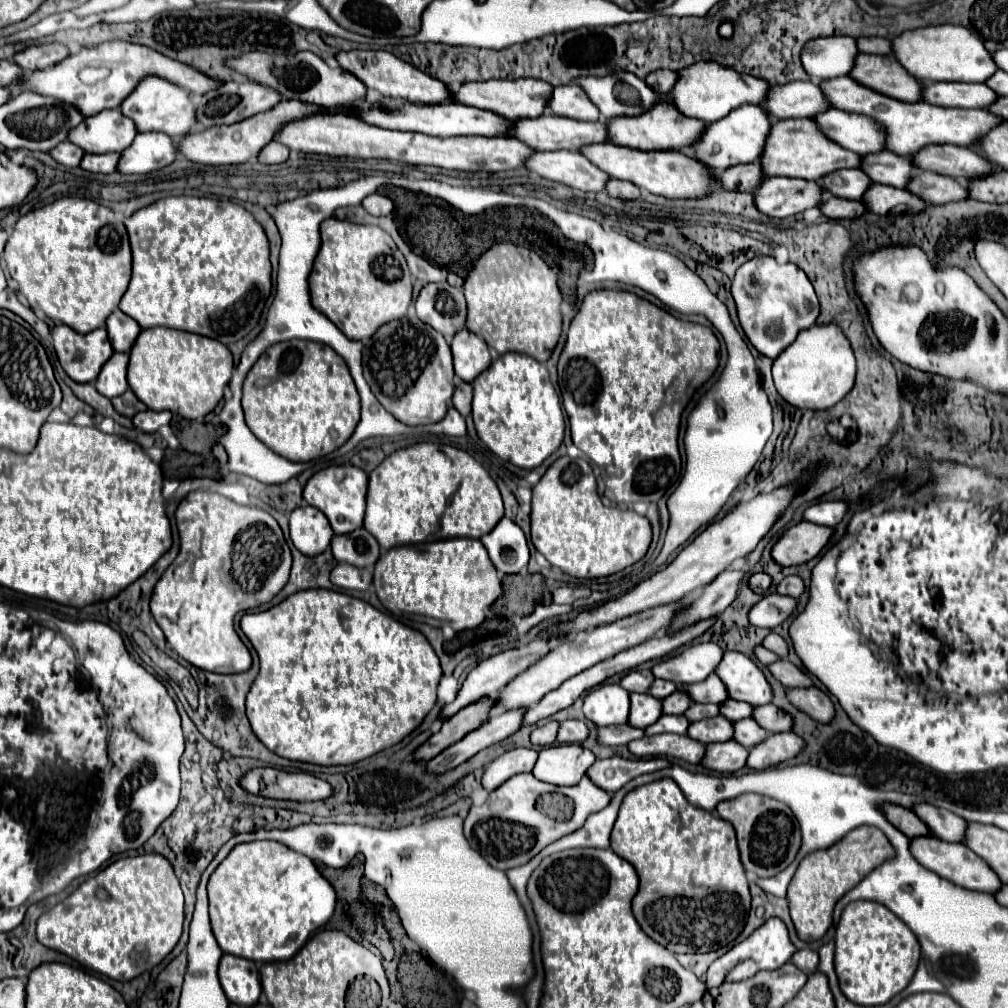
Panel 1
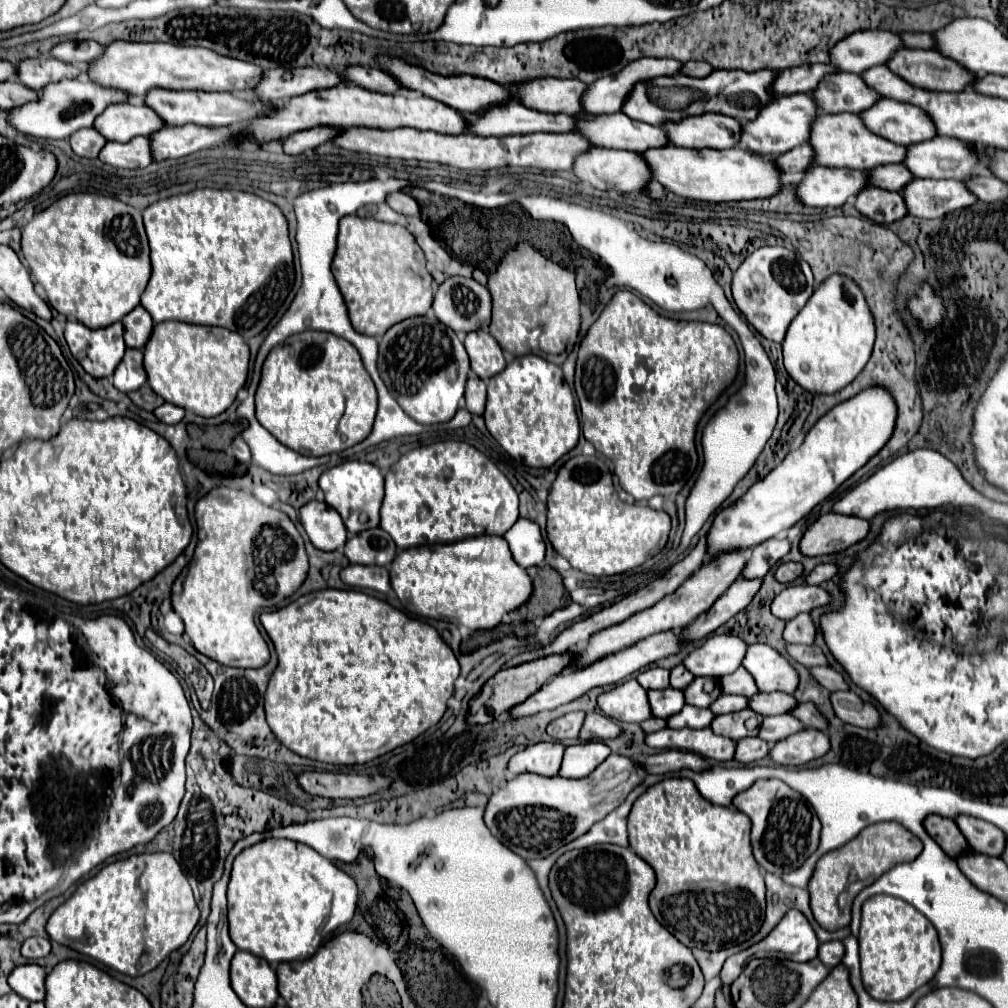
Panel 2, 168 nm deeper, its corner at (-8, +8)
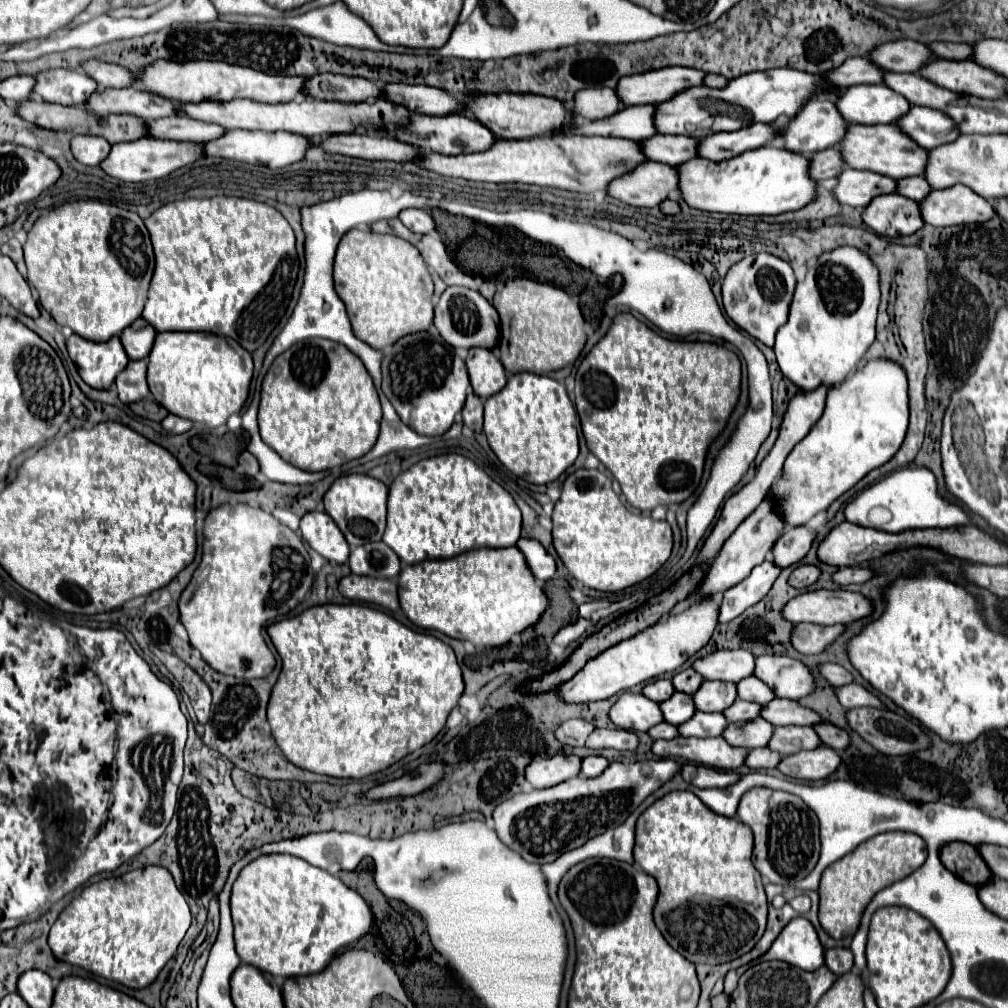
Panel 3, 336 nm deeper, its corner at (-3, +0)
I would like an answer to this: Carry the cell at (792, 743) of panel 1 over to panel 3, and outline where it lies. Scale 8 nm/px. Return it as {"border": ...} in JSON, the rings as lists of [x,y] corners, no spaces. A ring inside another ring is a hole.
{"border":[[[820,746],[816,750],[802,750],[798,754],[786,756],[780,762],[778,770],[798,780],[824,780],[830,774],[834,774],[838,766],[840,756],[832,748]]]}

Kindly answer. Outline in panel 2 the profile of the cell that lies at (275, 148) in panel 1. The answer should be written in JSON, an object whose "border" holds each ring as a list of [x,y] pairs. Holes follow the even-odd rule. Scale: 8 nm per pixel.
{"border":[[[317,126],[317,128],[295,132],[293,136],[287,136],[281,142],[283,144],[283,152],[285,154],[301,154],[307,148],[317,148],[319,144],[329,142],[333,136],[337,136],[337,132],[339,132],[339,128],[325,128],[325,126]]]}

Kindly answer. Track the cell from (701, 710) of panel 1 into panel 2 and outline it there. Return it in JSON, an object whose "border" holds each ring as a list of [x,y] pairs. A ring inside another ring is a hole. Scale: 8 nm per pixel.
{"border":[[[721,694],[711,706],[709,710],[717,716],[717,714],[729,714],[729,712],[739,712],[747,706],[749,698],[745,696],[729,696],[729,694]]]}

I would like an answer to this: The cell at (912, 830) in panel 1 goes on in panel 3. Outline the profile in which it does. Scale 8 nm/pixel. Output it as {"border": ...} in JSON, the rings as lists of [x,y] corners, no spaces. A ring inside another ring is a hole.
{"border":[[[964,842],[946,844],[940,852],[940,860],[952,874],[956,874],[960,880],[972,886],[984,886],[988,884],[988,880],[994,878],[990,868],[982,860],[980,852],[970,844]]]}

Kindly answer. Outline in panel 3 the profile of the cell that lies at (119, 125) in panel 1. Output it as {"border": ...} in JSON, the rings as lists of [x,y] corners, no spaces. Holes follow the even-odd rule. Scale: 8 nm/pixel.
{"border":[[[180,116],[160,118],[148,124],[152,138],[168,140],[192,140],[192,142],[210,142],[226,134],[226,128],[218,124],[204,124],[202,120],[188,120]]]}

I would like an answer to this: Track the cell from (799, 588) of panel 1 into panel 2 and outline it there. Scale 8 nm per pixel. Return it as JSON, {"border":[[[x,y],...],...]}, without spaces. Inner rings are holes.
{"border":[[[819,564],[815,566],[807,576],[805,576],[805,584],[809,586],[819,586],[821,582],[833,578],[837,574],[837,568],[833,564]]]}

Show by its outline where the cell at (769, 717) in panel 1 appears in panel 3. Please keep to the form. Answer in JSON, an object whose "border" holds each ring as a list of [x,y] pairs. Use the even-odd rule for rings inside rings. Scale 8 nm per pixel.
{"border":[[[828,722],[816,724],[814,730],[816,730],[816,734],[820,736],[820,740],[822,740],[826,746],[830,746],[832,750],[844,750],[844,748],[850,744],[850,734],[848,734],[844,728],[838,728],[838,726],[834,726],[834,724],[828,724]]]}

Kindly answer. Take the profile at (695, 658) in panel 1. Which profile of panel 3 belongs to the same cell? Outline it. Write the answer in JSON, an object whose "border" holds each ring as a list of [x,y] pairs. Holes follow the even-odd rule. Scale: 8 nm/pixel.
{"border":[[[716,650],[694,662],[694,670],[706,680],[740,682],[754,674],[754,654],[748,650]]]}

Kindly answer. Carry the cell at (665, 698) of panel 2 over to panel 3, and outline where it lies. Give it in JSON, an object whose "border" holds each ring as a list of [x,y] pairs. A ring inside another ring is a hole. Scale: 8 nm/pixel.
{"border":[[[674,692],[670,696],[670,700],[664,700],[660,704],[660,710],[664,714],[664,720],[670,724],[676,724],[676,726],[684,724],[686,720],[690,720],[696,714],[692,696],[684,694],[684,692]]]}

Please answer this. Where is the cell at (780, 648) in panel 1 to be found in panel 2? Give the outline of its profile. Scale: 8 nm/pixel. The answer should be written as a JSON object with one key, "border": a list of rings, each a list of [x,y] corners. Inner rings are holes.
{"border":[[[799,614],[793,620],[789,620],[787,626],[785,626],[783,638],[789,644],[813,644],[815,626],[811,622],[811,616],[809,614]]]}

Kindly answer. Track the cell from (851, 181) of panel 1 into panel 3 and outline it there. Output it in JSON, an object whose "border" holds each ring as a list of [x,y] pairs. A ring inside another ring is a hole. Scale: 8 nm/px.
{"border":[[[912,176],[912,178],[904,178],[898,182],[898,194],[908,196],[916,202],[924,200],[924,196],[928,196],[928,192],[932,192],[932,186],[926,182],[924,176]]]}

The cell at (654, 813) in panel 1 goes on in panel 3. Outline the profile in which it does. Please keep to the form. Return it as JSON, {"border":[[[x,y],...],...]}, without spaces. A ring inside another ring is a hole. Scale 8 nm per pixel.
{"border":[[[670,792],[664,798],[656,800],[640,818],[636,824],[636,848],[634,848],[634,860],[636,864],[648,872],[650,876],[656,878],[658,886],[660,886],[660,894],[658,894],[658,902],[654,908],[654,922],[658,926],[658,930],[662,932],[662,936],[666,938],[666,942],[678,950],[686,960],[694,962],[694,964],[724,964],[730,962],[734,958],[744,956],[746,952],[750,952],[756,942],[760,940],[760,936],[764,934],[766,928],[766,916],[768,916],[768,902],[766,902],[766,892],[764,892],[764,884],[760,878],[760,872],[756,872],[754,864],[752,864],[752,848],[754,848],[754,838],[752,838],[752,830],[742,824],[738,818],[724,818],[716,812],[712,812],[700,798],[696,798],[696,794],[692,792]]]}

